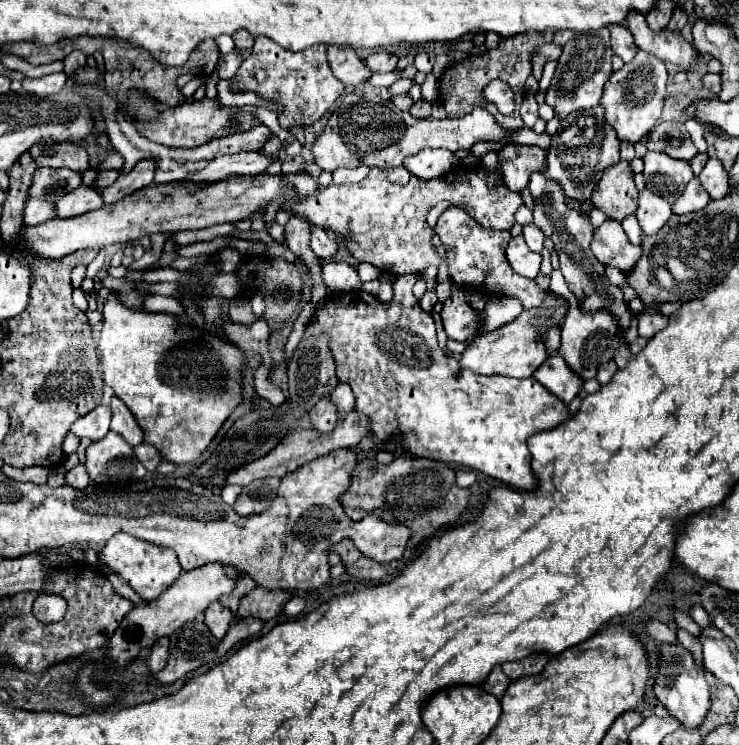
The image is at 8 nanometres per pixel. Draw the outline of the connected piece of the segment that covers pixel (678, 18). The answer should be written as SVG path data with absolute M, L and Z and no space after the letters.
M675 9L673 11L673 17L669 21L669 31L681 31L687 25L687 21L689 21L687 13L683 9Z

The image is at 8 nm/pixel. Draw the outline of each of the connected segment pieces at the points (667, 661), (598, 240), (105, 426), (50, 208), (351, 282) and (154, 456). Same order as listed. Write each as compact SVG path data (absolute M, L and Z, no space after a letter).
M661 645L661 667L657 673L657 683L653 687L655 697L667 707L671 715L677 715L677 719L689 727L695 729L703 723L705 715L709 713L711 699L709 699L709 683L705 677L703 667L697 667L691 653L683 649L681 645Z
M609 219L595 233L591 249L593 249L593 255L601 263L611 265L625 275L633 271L635 263L639 261L639 257L643 253L639 245L629 243L621 223L619 221L609 221Z
M99 405L85 417L79 417L73 423L71 431L81 439L97 441L109 433L109 421L111 421L111 409L107 405Z
M29 199L25 207L25 225L39 225L55 219L55 205L45 199Z
M327 261L322 267L323 281L331 293L349 293L361 289L357 269L343 261Z
M141 443L141 445L137 445L137 447L135 447L135 453L137 453L137 459L145 465L147 471L155 471L157 465L163 461L159 449L155 449L155 447L149 445L149 443Z

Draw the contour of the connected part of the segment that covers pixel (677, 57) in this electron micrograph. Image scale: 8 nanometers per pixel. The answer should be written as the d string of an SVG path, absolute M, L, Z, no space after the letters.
M629 13L627 27L633 33L639 49L659 57L665 63L669 61L681 67L681 71L691 71L695 67L699 53L681 37L681 33L669 33L667 29L661 33L653 33L645 25L645 17L637 17L637 13Z

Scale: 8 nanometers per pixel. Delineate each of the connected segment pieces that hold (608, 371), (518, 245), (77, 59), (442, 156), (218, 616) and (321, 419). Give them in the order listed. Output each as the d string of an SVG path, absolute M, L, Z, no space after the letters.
M609 361L609 363L601 365L601 369L597 371L597 377L595 377L595 379L597 379L601 385L605 385L605 383L609 383L609 379L615 375L615 371L617 371L615 361Z
M523 235L519 237L513 237L511 243L509 243L509 265L513 267L515 273L523 275L523 277L537 277L539 273L539 265L541 265L541 255L539 253L533 253L525 241L523 241Z
M73 51L73 53L63 61L63 63L65 63L65 73L67 73L67 75L75 75L75 71L85 65L85 59L87 59L87 57L85 57L81 51Z
M423 149L421 153L407 157L403 161L403 167L409 169L415 177L433 179L433 177L443 177L445 173L449 173L455 161L457 161L455 155L447 149Z
M219 601L209 605L209 609L205 611L205 623L211 629L211 633L215 635L215 639L223 639L231 621L233 621L233 613L227 607L223 607Z
M325 397L325 401L319 401L311 411L309 411L309 419L311 419L311 427L319 433L319 435L329 435L333 433L335 425L337 425L337 409L333 407L333 403Z

